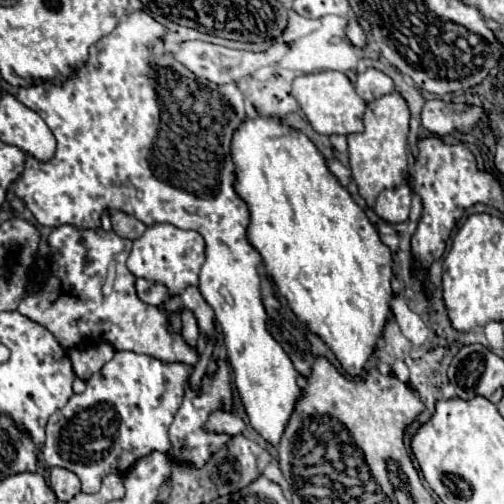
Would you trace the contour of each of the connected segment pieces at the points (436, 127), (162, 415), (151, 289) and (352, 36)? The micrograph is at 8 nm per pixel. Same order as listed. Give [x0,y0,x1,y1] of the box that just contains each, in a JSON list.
[[422,98,482,138],[42,352,192,494],[136,278,172,306],[346,18,366,46]]

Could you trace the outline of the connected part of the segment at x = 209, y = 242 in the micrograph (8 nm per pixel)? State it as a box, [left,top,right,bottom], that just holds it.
[12,10,300,446]

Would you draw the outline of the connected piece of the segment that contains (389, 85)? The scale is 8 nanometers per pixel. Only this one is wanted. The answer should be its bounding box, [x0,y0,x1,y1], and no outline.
[356,68,394,102]

